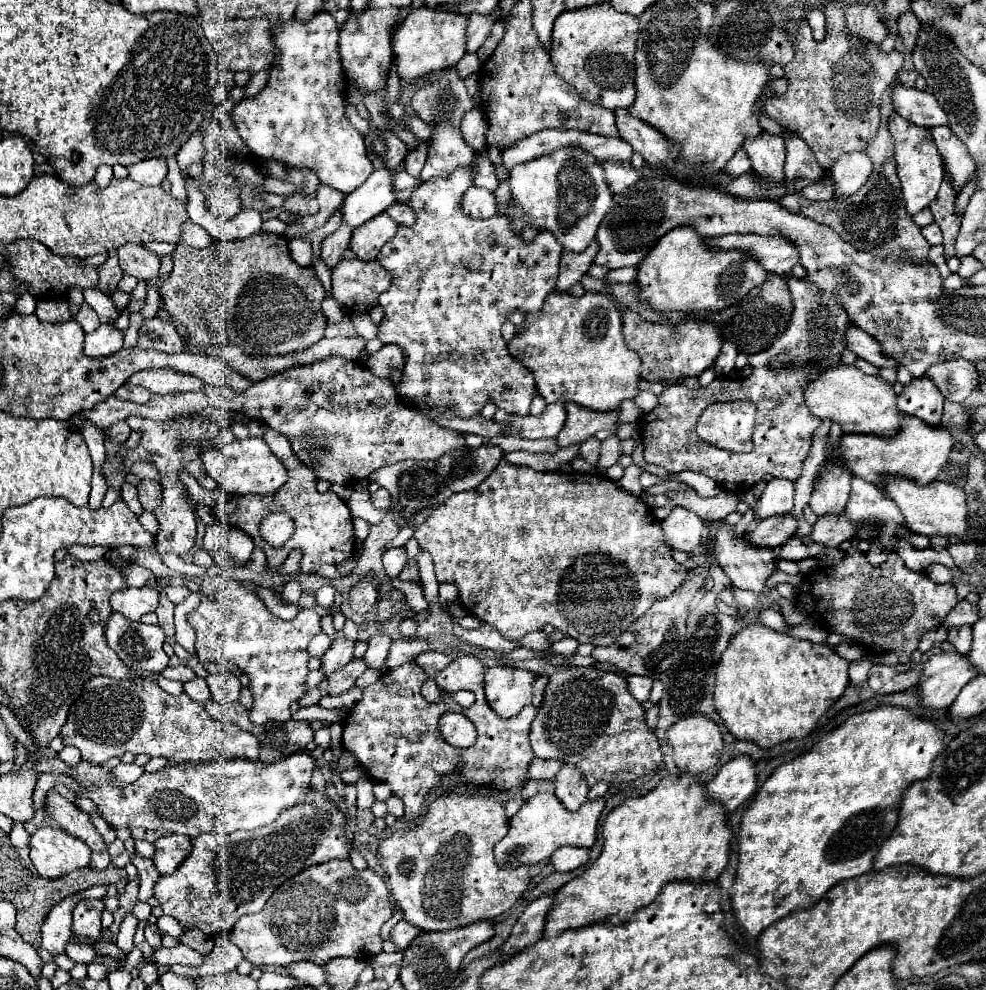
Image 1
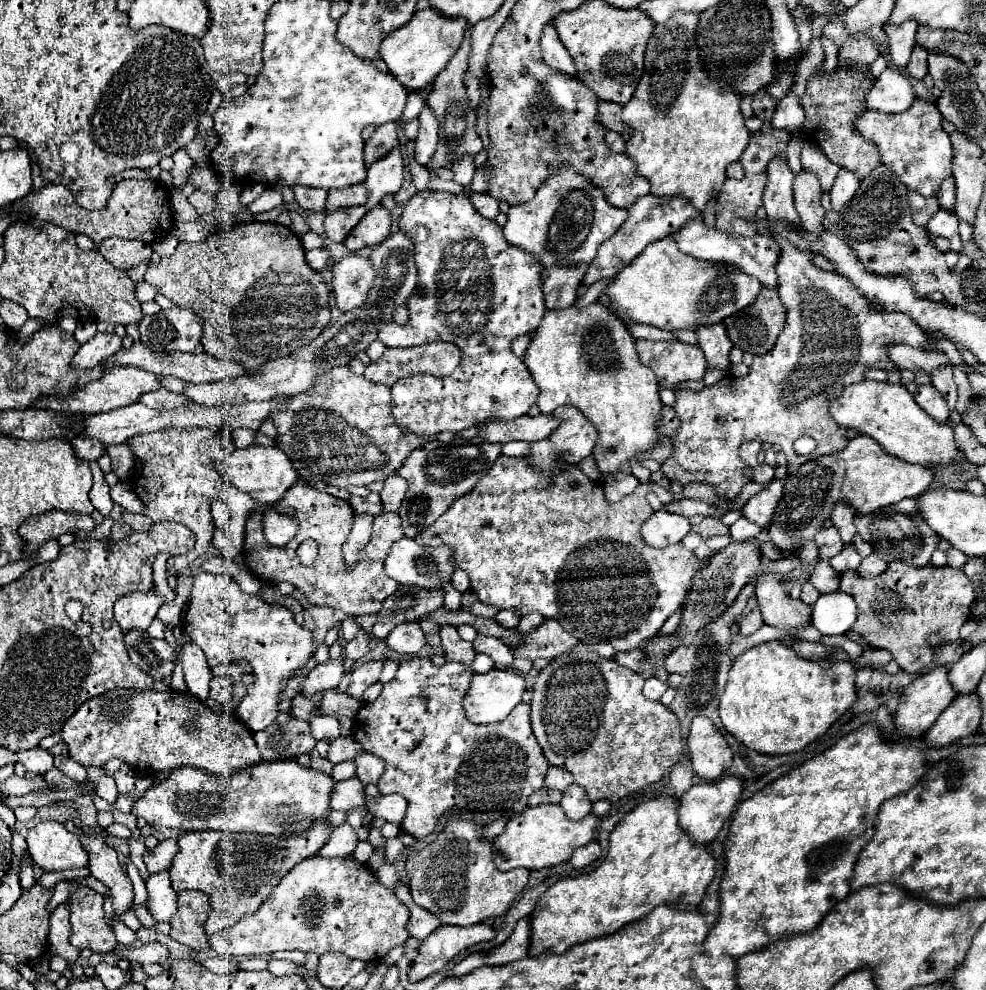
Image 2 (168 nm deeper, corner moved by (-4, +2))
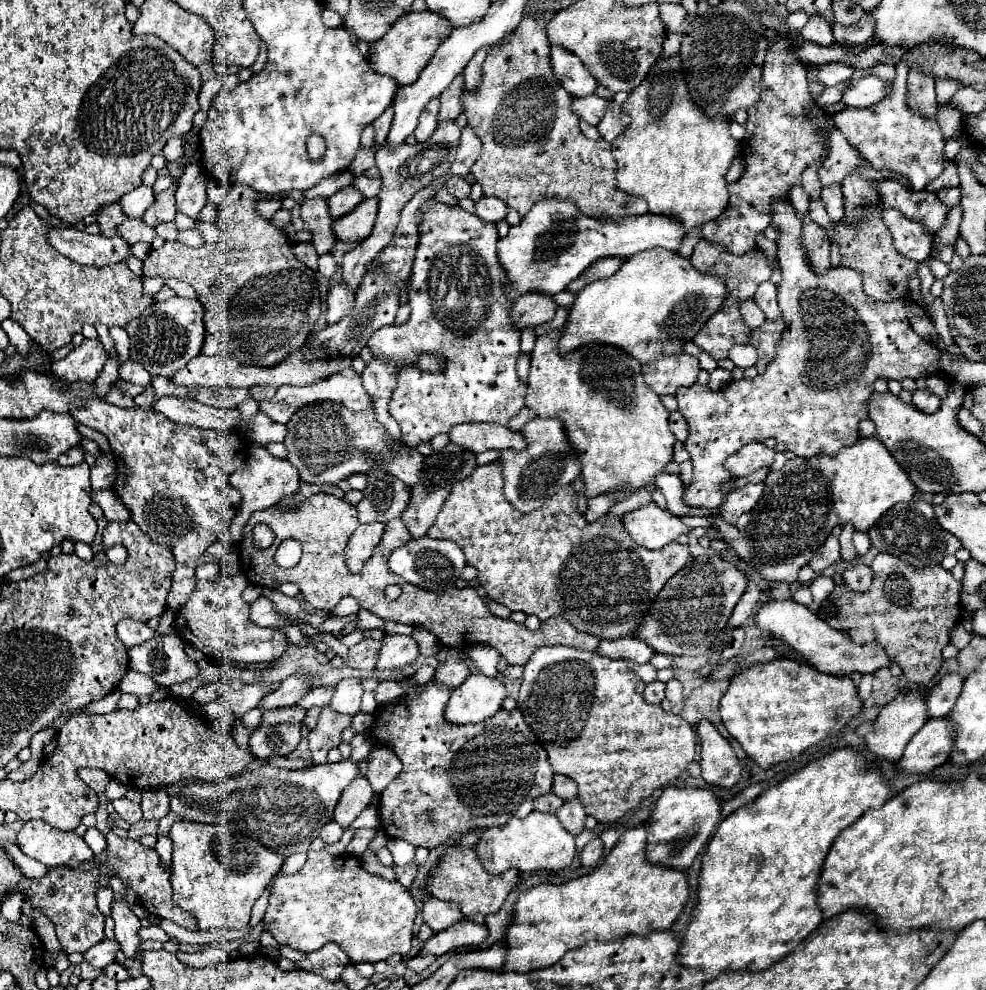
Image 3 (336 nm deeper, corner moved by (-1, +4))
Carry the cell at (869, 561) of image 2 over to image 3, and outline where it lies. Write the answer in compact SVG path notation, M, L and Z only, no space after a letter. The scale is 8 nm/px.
M858 562L856 566L844 570L842 578L844 578L844 582L846 582L848 588L858 590L858 592L864 592L872 584L872 568L866 566L866 564L862 564L862 562Z

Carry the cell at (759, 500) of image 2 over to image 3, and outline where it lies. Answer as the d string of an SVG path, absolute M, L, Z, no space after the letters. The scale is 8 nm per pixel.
M746 484L738 490L732 490L724 500L724 506L720 506L724 520L734 524L734 520L738 520L744 512L750 512L756 506L756 502L762 498L762 492L764 484Z

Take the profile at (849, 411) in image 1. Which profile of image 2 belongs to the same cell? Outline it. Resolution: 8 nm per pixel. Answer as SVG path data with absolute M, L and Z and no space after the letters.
M863 380L847 386L839 398L831 402L831 416L837 424L855 428L861 434L873 436L887 454L903 458L905 462L921 464L933 470L955 466L959 462L959 446L953 438L953 422L939 424L919 408L905 386Z

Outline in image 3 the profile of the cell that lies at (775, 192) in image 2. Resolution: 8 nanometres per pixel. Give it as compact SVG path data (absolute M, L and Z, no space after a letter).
M786 198L772 202L772 222L776 232L776 258L782 274L778 286L778 306L784 318L784 336L778 344L776 358L766 366L756 378L742 378L740 382L728 382L722 390L714 392L708 386L692 384L690 388L680 388L676 392L678 412L688 422L688 438L684 448L688 450L694 474L690 486L684 490L684 504L692 508L716 510L724 498L726 490L722 486L732 480L732 474L724 466L726 458L742 448L746 442L764 442L768 438L786 444L796 456L834 456L840 448L852 446L858 440L858 422L868 416L866 402L872 394L876 378L928 378L932 374L944 374L938 366L942 354L934 344L924 342L912 330L906 312L904 300L878 302L870 298L862 288L862 274L848 268L830 268L824 274L816 274L808 262L804 244L802 244L802 220L798 218L794 206Z

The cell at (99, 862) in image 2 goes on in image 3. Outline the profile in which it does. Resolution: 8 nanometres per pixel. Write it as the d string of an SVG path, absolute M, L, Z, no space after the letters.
M114 898L110 912L116 922L116 940L120 942L122 952L128 958L134 958L138 952L138 946L140 946L140 940L138 940L140 920L134 916L134 912L130 910L130 906L124 898Z

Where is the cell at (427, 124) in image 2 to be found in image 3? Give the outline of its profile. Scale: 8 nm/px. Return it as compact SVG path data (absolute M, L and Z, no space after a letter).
M438 100L428 102L428 106L424 108L424 112L420 116L418 128L414 130L416 142L426 142L432 136L432 132L436 130L436 122L438 122L438 110L440 110L440 102Z

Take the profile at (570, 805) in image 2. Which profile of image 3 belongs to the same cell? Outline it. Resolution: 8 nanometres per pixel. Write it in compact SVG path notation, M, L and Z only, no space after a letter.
M570 798L562 804L562 808L556 812L556 816L560 818L562 826L568 828L568 832L572 834L580 834L584 830L584 820L586 820L586 812L584 806L580 802L580 798Z

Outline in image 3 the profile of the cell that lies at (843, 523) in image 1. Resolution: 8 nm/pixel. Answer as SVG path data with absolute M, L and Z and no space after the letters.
M828 536L826 542L814 552L810 566L814 568L814 572L822 572L824 568L828 568L830 564L834 564L840 558L840 546L838 546L838 538L836 536Z

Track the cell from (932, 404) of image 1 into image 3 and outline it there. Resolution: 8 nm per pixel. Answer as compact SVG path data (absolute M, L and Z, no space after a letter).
M916 390L912 404L926 414L934 414L940 408L940 398L936 394L932 394L930 390Z

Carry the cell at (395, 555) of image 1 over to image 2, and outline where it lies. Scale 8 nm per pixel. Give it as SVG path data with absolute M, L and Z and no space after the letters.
M401 538L395 542L387 554L385 560L385 572L399 584L409 584L417 586L423 590L437 590L443 586L443 582L451 580L455 566L453 566L453 550L447 546L439 548L427 548L417 544L413 538Z

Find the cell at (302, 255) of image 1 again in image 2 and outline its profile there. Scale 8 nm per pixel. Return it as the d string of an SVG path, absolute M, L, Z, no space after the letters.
M327 246L323 248L317 248L317 250L309 250L307 252L307 264L313 268L313 270L323 270L325 264L331 260L331 252Z

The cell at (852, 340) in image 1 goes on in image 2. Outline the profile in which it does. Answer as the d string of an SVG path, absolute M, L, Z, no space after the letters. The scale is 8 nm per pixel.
M889 346L887 352L889 352L889 358L895 364L899 364L901 370L911 370L911 372L925 370L927 374L931 374L939 366L951 366L951 360L943 352L937 352L937 350L923 352L911 346Z

